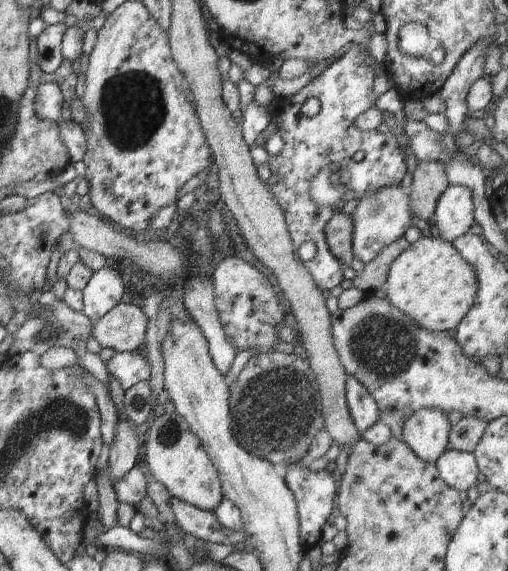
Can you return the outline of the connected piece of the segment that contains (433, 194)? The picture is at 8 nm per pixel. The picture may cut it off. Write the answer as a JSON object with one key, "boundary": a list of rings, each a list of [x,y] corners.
{"boundary":[[[421,162],[412,174],[408,197],[410,213],[419,219],[431,221],[437,200],[450,184],[443,163]]]}

